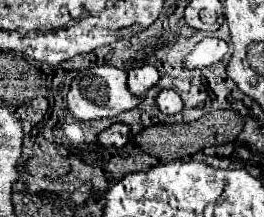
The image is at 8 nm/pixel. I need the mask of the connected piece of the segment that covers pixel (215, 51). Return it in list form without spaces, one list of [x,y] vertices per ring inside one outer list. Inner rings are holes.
[[[206,37],[202,39],[186,57],[186,67],[206,67],[214,61],[220,61],[228,51],[228,45],[224,39],[216,39],[216,37]]]

